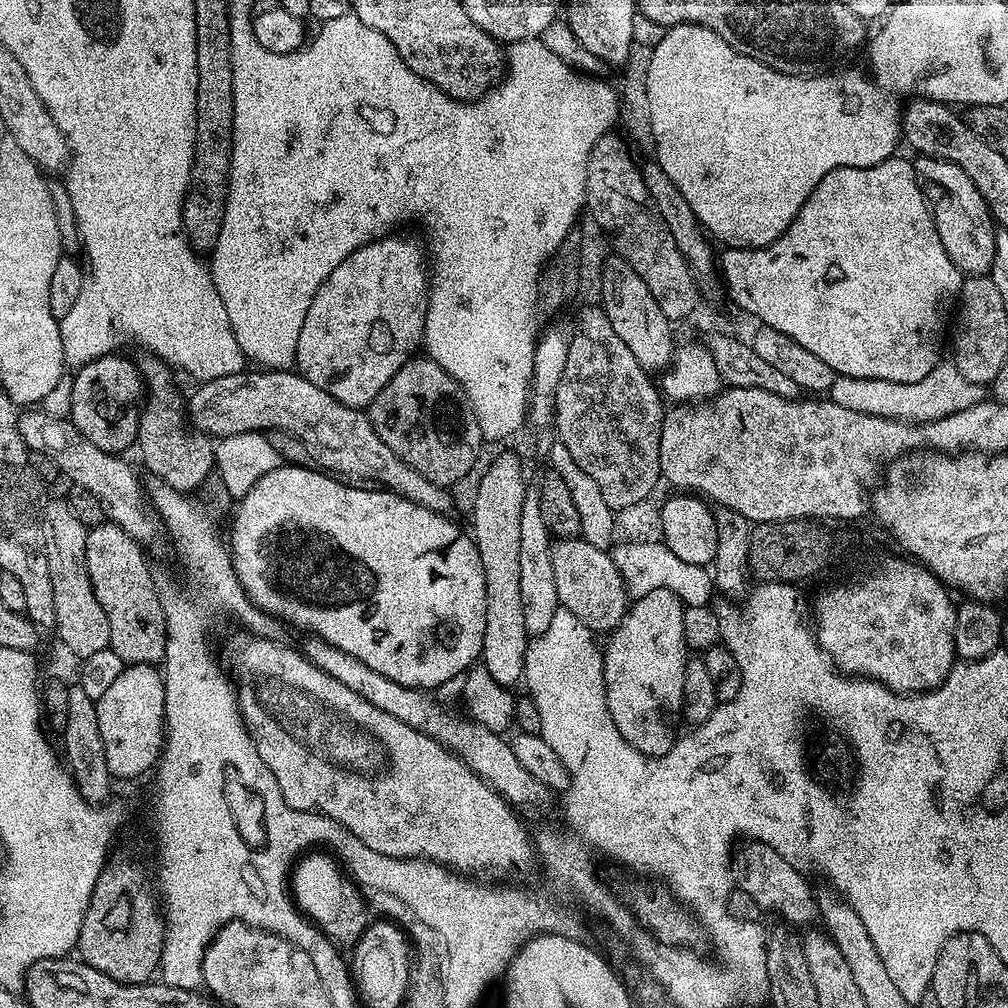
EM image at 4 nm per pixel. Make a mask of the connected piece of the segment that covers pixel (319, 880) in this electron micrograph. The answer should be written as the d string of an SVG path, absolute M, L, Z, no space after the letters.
M309 851L293 867L290 873L290 896L297 909L311 923L315 924L323 936L337 949L351 950L355 948L369 926L370 905L364 899L363 891L341 867L337 857L327 851Z

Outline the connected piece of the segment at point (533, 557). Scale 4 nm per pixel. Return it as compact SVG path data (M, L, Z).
M529 487L524 493L521 533L522 539L518 542L518 578L522 586L522 614L526 618L526 630L529 637L541 636L546 626L550 626L550 618L554 618L557 608L560 607L560 599L558 586L554 586L554 566L552 565L554 540L546 526L546 521L542 519L539 487Z

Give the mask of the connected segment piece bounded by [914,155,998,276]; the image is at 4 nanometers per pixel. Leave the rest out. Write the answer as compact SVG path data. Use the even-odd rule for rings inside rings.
M917 155L914 167L916 181L920 184L920 189L924 199L928 201L929 208L932 209L932 221L938 230L938 238L942 238L942 246L946 246L946 254L950 254L950 262L954 262L954 266L958 266L961 273L968 276L982 276L991 273L998 230L982 194L978 194L974 182L970 182L970 178L966 178L966 174L962 174L962 170L958 170L958 166L945 160L935 160L929 156Z

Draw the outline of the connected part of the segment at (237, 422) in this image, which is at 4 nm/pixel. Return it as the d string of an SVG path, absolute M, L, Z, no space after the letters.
M245 370L203 381L197 387L200 389L186 400L186 416L191 427L209 438L237 436L243 432L267 434L273 430L294 434L294 438L306 442L313 465L356 482L371 482L410 502L418 502L418 506L426 506L431 512L451 513L452 496L448 493L451 491L445 485L430 482L430 478L422 478L418 470L402 462L402 458L378 438L361 409L330 398L326 390L318 390L314 382L306 382L295 370L252 371L256 372Z

